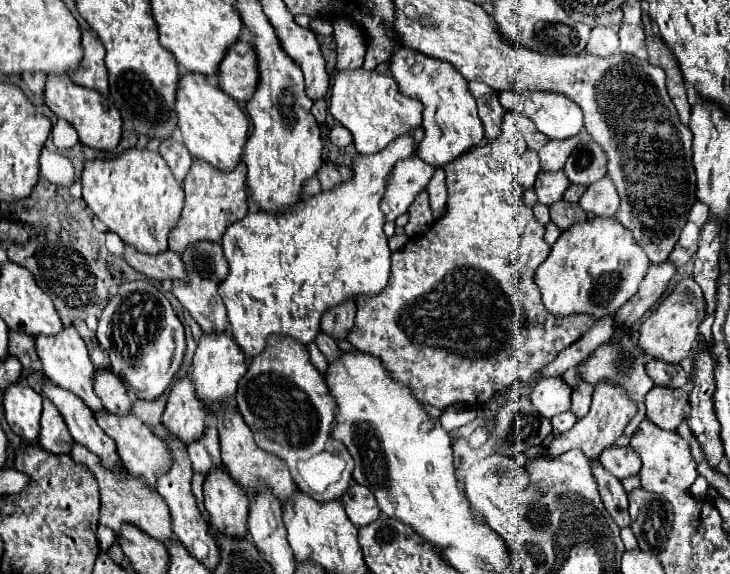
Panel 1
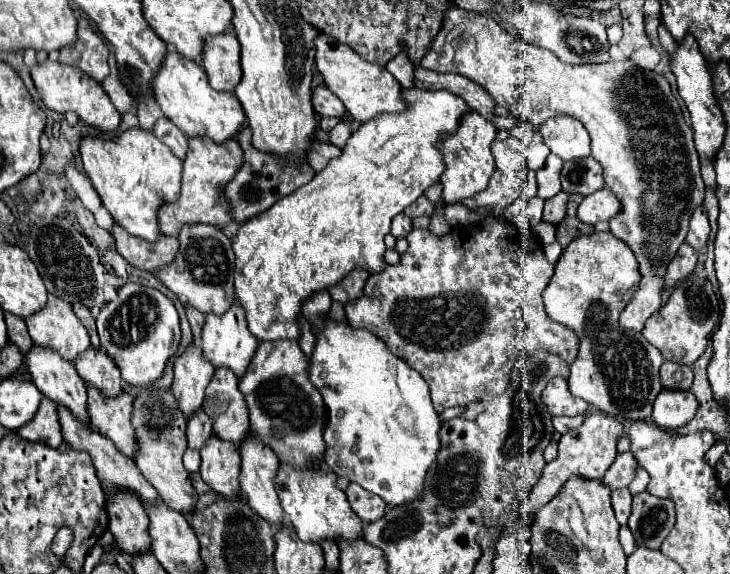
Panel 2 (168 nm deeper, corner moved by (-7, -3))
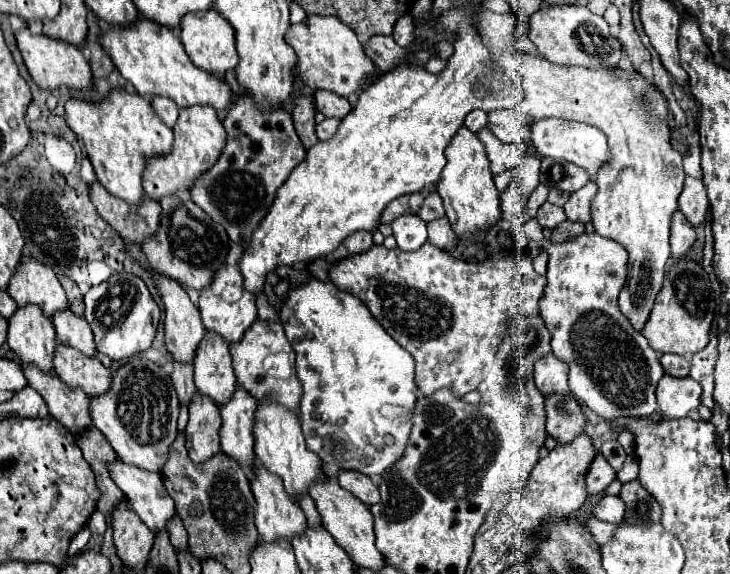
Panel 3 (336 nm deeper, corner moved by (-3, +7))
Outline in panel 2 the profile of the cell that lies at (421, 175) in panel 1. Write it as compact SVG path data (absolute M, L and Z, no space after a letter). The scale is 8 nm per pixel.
M397 214L397 216L393 218L393 222L391 222L391 234L393 234L395 238L405 238L411 228L413 228L413 226L411 226L411 218L405 216L405 214Z

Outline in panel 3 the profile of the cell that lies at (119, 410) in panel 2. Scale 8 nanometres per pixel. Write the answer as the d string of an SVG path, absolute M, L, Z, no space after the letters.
M67 344L55 348L55 374L71 388L83 388L87 396L107 392L111 386L111 370L105 368L97 356L83 356Z

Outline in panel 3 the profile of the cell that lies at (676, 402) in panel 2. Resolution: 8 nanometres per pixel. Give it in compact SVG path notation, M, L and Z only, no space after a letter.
M663 376L657 384L657 404L665 418L685 418L699 406L701 384L693 378Z

